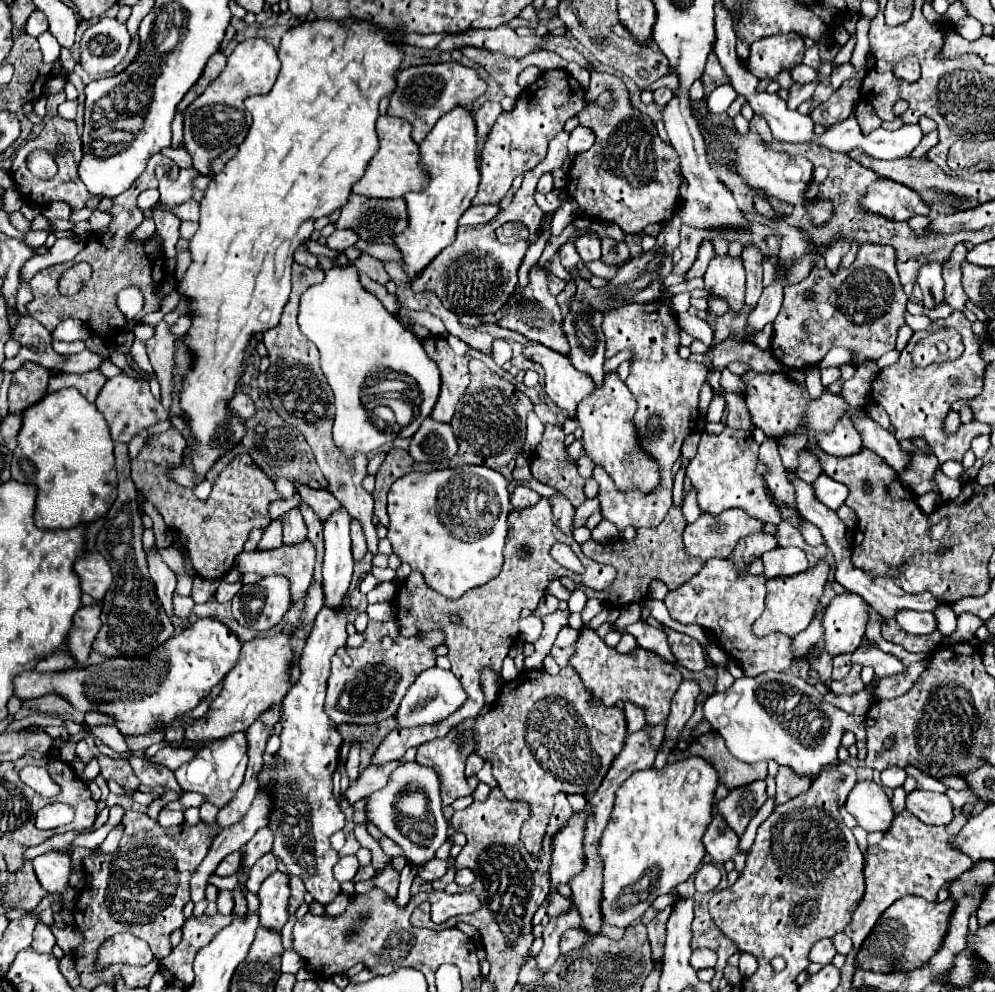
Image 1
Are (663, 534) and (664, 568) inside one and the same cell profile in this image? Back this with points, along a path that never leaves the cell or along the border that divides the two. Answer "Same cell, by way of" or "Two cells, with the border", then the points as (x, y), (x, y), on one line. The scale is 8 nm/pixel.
Same cell, by way of (664, 551)

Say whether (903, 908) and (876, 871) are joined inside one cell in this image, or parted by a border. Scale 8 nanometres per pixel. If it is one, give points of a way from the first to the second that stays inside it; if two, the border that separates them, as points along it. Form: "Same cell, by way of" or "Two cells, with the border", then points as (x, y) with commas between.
Two cells, with the border (871, 931), (882, 916), (882, 913), (892, 903), (906, 895), (915, 895), (924, 898), (926, 901), (936, 902)

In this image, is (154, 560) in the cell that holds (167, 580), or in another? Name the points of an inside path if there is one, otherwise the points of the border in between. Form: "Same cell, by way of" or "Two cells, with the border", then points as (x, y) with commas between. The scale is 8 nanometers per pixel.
Same cell, by way of (160, 570)

